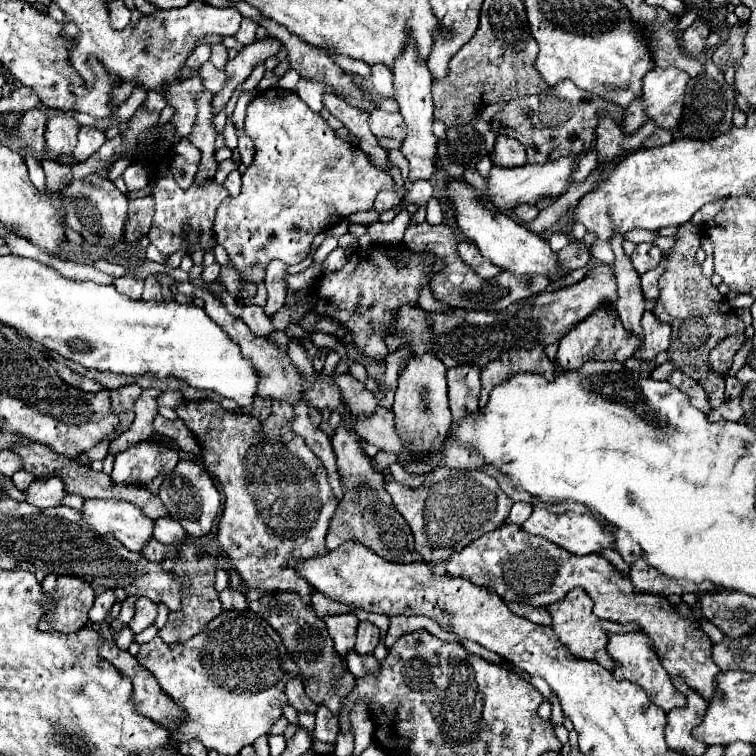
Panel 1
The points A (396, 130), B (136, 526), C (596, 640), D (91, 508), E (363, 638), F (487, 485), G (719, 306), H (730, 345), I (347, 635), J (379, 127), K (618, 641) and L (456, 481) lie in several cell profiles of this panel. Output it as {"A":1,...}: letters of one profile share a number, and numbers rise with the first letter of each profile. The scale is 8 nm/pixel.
{"A":1,"B":2,"C":3,"D":2,"E":4,"F":5,"G":6,"H":7,"I":8,"J":1,"K":9,"L":5}

